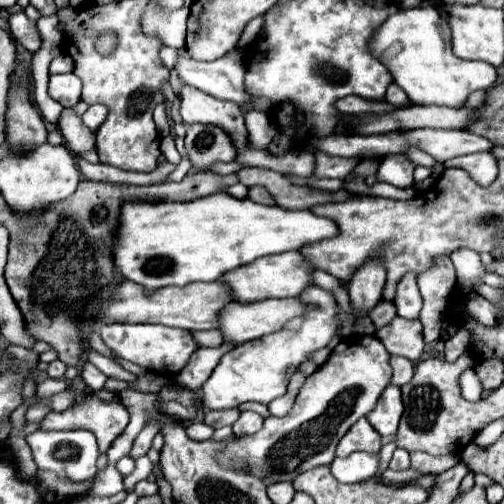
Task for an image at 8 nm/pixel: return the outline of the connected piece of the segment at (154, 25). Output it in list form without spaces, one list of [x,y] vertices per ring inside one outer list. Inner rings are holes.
[[[150,4],[146,14],[142,16],[144,32],[152,36],[160,36],[166,46],[184,48],[186,46],[186,20],[188,8],[180,8],[174,12],[162,12],[158,4]]]

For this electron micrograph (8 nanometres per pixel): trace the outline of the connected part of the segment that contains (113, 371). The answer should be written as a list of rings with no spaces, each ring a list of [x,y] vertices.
[[[94,350],[88,354],[88,360],[90,360],[98,370],[102,370],[108,378],[116,378],[116,380],[124,380],[124,382],[134,382],[134,380],[136,380],[134,374],[126,372],[126,370],[124,370],[122,366],[118,366],[114,360],[110,360],[110,358],[94,352]]]

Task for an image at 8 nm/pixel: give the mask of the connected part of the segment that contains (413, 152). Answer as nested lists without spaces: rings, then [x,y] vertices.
[[[410,148],[406,152],[406,156],[416,165],[433,168],[437,161],[426,152],[423,152],[417,148]]]

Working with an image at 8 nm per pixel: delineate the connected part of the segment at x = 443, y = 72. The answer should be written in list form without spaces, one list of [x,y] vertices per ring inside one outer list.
[[[434,6],[400,10],[392,14],[386,24],[374,32],[370,50],[388,66],[394,82],[406,90],[408,98],[422,106],[436,104],[462,108],[470,92],[492,88],[498,76],[496,68],[486,62],[472,62],[454,56],[450,26]]]

